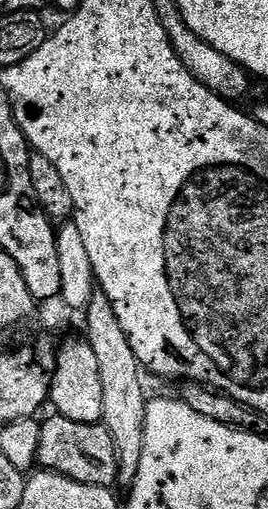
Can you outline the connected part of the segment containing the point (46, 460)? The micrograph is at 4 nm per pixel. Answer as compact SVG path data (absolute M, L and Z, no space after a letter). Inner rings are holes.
M54 413L50 420L42 423L40 433L40 449L38 450L37 466L58 475L67 475L72 481L80 481L84 485L113 488L118 482L118 454L112 441L112 433L101 423L81 423L68 417Z

